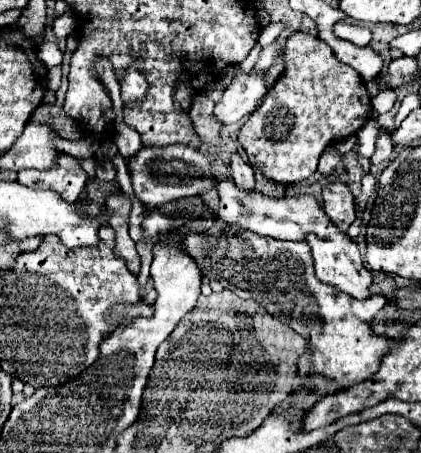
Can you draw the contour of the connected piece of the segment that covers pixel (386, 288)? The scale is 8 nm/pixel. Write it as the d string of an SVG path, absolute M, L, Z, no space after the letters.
M386 276L382 282L372 282L370 290L372 290L374 294L384 294L384 296L388 296L388 294L392 294L392 292L396 290L396 282L394 282L392 276Z

